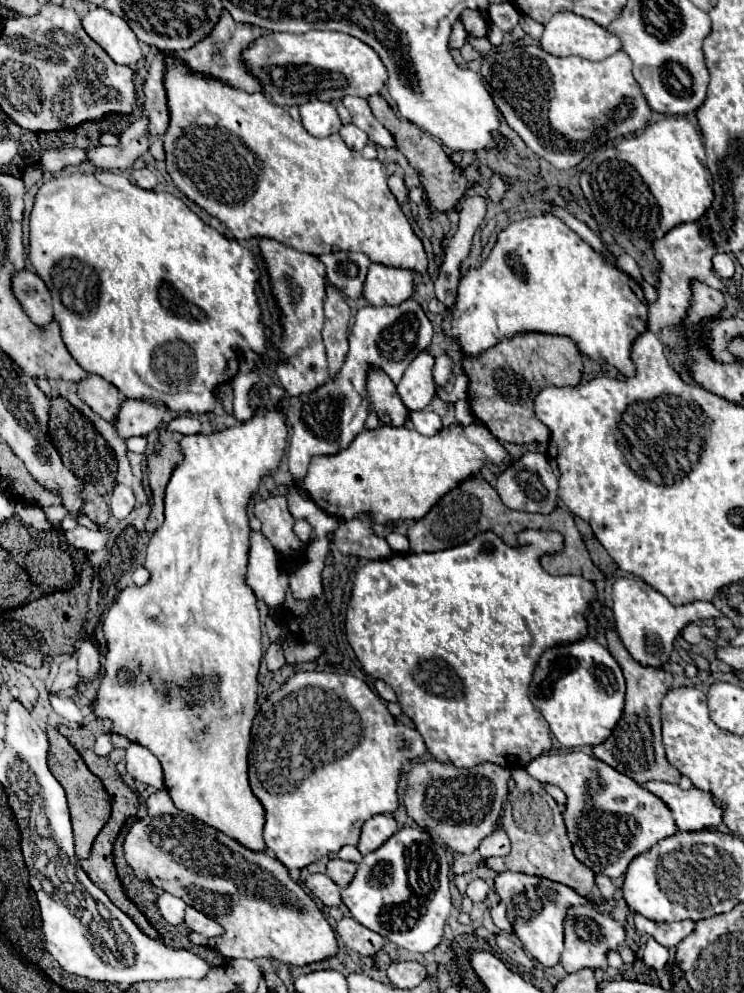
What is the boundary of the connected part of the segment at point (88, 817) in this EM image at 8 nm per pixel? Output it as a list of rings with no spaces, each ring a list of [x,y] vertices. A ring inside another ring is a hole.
[[[48,725],[48,767],[52,775],[60,781],[60,785],[66,789],[68,795],[68,807],[72,815],[72,827],[74,827],[74,843],[76,843],[76,855],[78,859],[84,859],[90,855],[92,841],[100,833],[100,829],[106,825],[110,817],[110,795],[106,793],[102,781],[86,767],[84,759],[78,755],[78,751],[70,745],[70,741],[52,725]]]

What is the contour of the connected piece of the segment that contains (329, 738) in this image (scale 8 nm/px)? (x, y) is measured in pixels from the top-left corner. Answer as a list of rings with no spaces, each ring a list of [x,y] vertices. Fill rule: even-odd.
[[[326,671],[296,673],[262,703],[252,725],[248,779],[252,793],[266,811],[266,849],[292,871],[308,867],[322,855],[338,853],[342,845],[356,845],[360,827],[366,819],[378,813],[396,811],[400,767],[424,753],[426,745],[418,731],[400,725],[386,709],[386,701],[382,701],[362,679]]]

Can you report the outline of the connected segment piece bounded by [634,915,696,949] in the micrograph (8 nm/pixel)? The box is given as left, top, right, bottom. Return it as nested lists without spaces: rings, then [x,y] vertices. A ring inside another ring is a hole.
[[[642,915],[634,917],[634,925],[638,933],[646,933],[650,937],[654,937],[660,945],[674,949],[684,937],[688,937],[694,929],[694,921],[676,921],[676,923],[658,923],[658,921],[650,921]]]

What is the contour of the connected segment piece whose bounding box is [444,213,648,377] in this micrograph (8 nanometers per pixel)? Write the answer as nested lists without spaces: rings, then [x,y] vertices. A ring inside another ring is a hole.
[[[542,213],[542,217],[526,217],[520,223],[514,221],[500,231],[490,257],[480,265],[480,269],[470,269],[468,275],[460,279],[456,307],[452,315],[444,319],[446,335],[454,337],[462,345],[462,351],[470,355],[478,355],[498,341],[512,337],[514,333],[540,331],[570,337],[576,341],[580,353],[588,355],[590,359],[606,359],[626,377],[634,375],[630,347],[646,329],[648,303],[640,283],[596,253],[560,217],[554,217],[552,213]],[[506,257],[512,257],[516,265],[510,265]],[[516,269],[522,269],[526,279],[524,275],[518,275]]]

